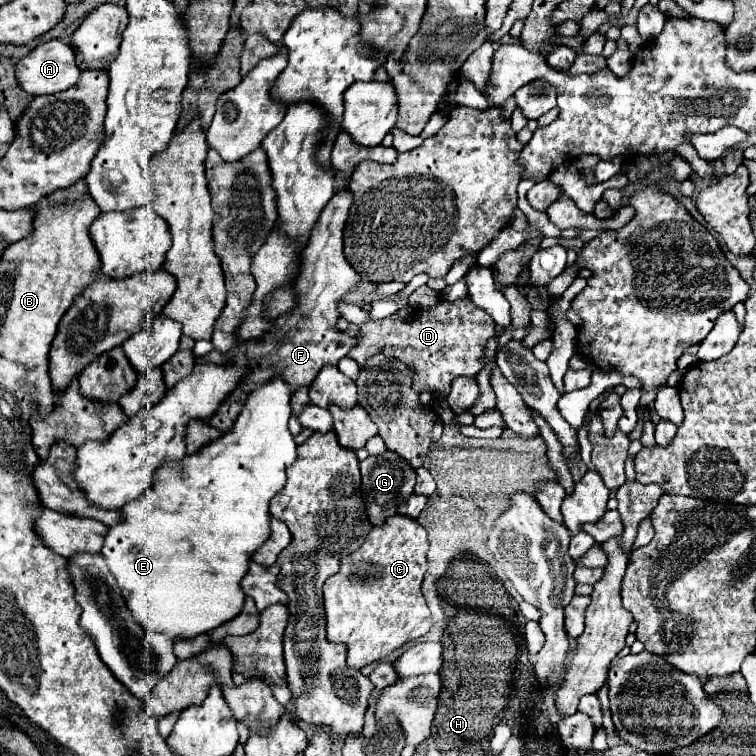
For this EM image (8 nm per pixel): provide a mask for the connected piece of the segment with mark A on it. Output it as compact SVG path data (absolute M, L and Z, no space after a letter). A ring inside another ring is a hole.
M50 40L50 42L36 46L32 52L28 52L16 64L16 80L18 80L20 88L34 96L64 92L78 82L78 76L80 76L80 68L76 68L72 46L68 46L62 40Z

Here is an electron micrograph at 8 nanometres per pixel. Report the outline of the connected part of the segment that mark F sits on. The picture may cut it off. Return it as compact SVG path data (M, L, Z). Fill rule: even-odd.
M348 188L334 194L330 204L322 210L316 226L312 228L312 236L308 240L308 246L302 252L302 266L300 276L296 278L296 306L282 314L280 320L274 324L274 328L258 342L248 344L248 358L252 360L252 368L240 388L220 406L216 416L208 420L208 424L216 426L220 432L228 432L236 420L236 416L242 410L242 392L246 390L246 398L250 392L254 392L260 384L266 384L274 378L282 378L290 384L292 392L296 392L302 386L310 386L318 372L324 366L336 366L340 358L348 354L348 348L356 342L354 338L346 336L344 332L336 330L338 322L338 308L336 302L356 286L360 280L356 272L350 268L350 264L344 258L342 252L342 232L348 218L348 210L352 204L352 194Z

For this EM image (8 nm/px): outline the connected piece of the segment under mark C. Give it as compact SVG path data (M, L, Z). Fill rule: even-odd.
M392 516L384 526L372 528L364 544L344 556L340 570L330 576L322 586L324 612L326 612L326 636L328 640L340 640L348 646L348 666L364 668L386 658L408 640L424 636L432 626L432 616L426 600L420 592L428 552L426 530L410 516ZM358 570L366 570L364 580L356 576Z

